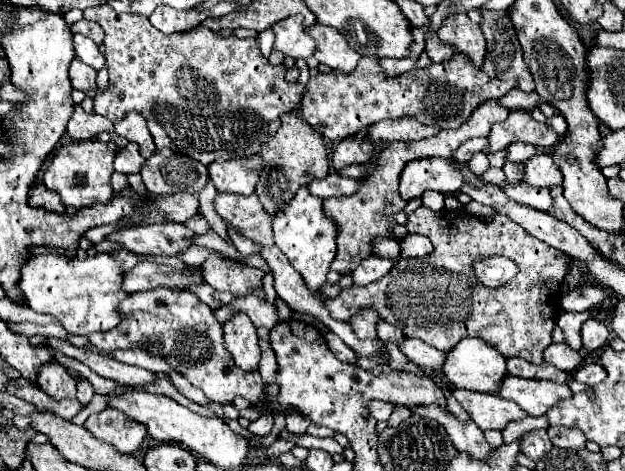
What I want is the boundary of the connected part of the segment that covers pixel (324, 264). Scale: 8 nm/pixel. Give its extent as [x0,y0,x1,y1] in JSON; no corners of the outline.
[273,187,337,291]

